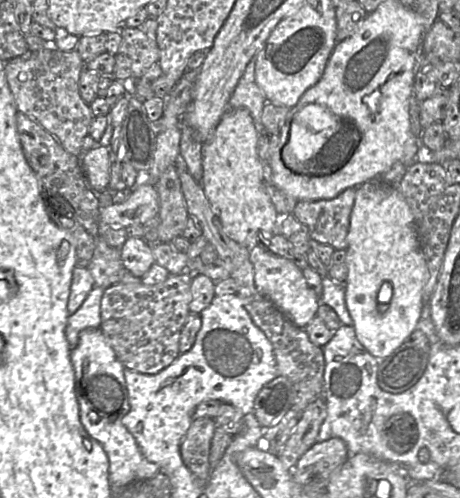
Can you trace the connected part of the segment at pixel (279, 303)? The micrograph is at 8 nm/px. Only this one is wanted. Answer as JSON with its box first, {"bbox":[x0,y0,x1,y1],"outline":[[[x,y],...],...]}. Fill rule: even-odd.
{"bbox":[249,245,320,328],"outline":[[[260,245],[253,247],[249,255],[258,292],[267,297],[296,326],[305,328],[316,316],[320,304],[318,296],[308,285],[302,270],[291,261],[272,255]]]}

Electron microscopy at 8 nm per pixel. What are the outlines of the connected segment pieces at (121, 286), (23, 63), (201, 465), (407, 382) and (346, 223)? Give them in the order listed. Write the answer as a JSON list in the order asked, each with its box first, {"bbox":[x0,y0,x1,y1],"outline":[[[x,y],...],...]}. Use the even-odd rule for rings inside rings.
[{"bbox":[100,274,192,374],"outline":[[[169,274],[165,281],[155,285],[145,285],[141,279],[135,281],[119,282],[104,290],[100,329],[124,369],[156,374],[180,354],[181,330],[190,313],[192,277]]]},{"bbox":[5,41,94,157],"outline":[[[54,41],[46,48],[38,51],[28,50],[26,54],[5,62],[5,76],[17,110],[40,124],[56,137],[67,152],[77,157],[83,154],[82,143],[94,118],[90,106],[84,102],[79,92],[79,78],[84,66],[85,63],[76,50],[59,51],[55,48]]]},{"bbox":[180,417,215,480],"outline":[[[209,417],[196,419],[189,427],[180,446],[184,464],[202,480],[208,480],[210,476],[209,451],[215,430],[214,419]]]},{"bbox":[379,329,429,394],"outline":[[[415,329],[400,347],[379,360],[379,387],[386,392],[399,394],[414,386],[426,369],[429,353],[427,336]]]},{"bbox":[293,188,356,250],"outline":[[[347,188],[332,199],[297,202],[293,215],[307,227],[313,243],[328,244],[335,250],[346,250],[356,189]]]}]

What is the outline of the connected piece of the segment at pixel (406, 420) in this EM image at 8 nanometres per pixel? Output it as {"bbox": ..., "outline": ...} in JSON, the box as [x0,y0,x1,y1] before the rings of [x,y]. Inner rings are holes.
{"bbox":[383,413,419,453],"outline":[[[399,413],[391,416],[386,422],[383,437],[388,441],[389,449],[400,453],[410,451],[418,440],[419,432],[415,418],[409,413]],[[386,433],[391,433],[387,436]]]}

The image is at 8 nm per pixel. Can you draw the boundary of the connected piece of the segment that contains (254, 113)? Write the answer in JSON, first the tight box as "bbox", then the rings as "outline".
{"bbox":[229,57,267,133],"outline":[[[255,57],[249,61],[229,100],[229,108],[247,109],[256,125],[258,133],[264,129],[261,114],[267,99],[255,78]]]}

